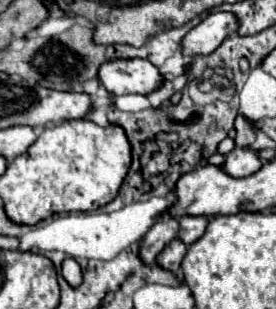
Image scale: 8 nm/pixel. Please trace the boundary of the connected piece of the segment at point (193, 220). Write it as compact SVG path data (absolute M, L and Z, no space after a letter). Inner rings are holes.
M184 215L184 217L180 219L180 233L178 233L178 237L180 237L186 245L192 245L192 241L196 241L196 239L200 239L200 237L204 235L206 225L208 225L208 219L202 217L202 215L198 215L198 217L194 217L194 215Z

